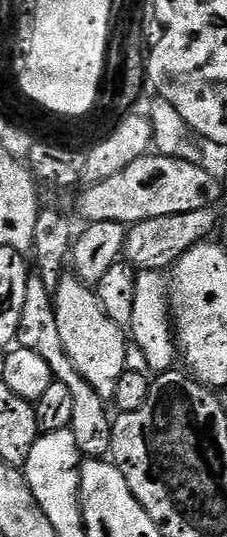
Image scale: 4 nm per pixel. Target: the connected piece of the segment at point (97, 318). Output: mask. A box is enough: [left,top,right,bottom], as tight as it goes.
[53,273,127,401]

